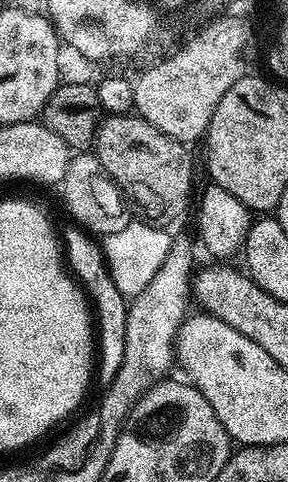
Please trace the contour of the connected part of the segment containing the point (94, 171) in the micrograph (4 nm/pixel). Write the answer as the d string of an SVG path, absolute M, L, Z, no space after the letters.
M77 152L70 157L65 178L59 184L65 210L74 218L80 229L93 236L119 232L131 221L131 210L121 187L104 170L93 152Z

